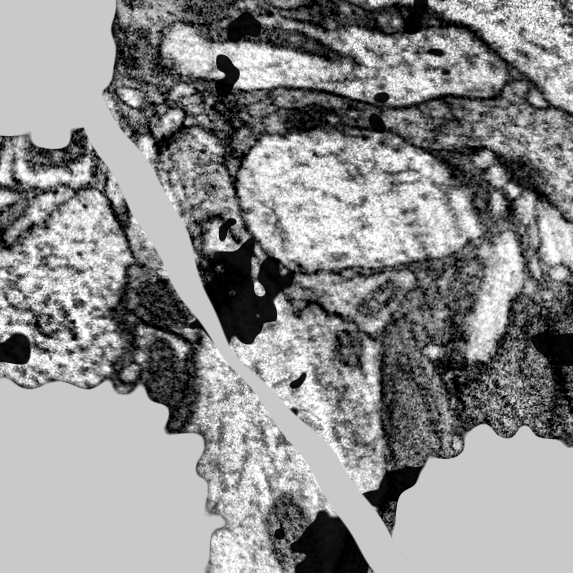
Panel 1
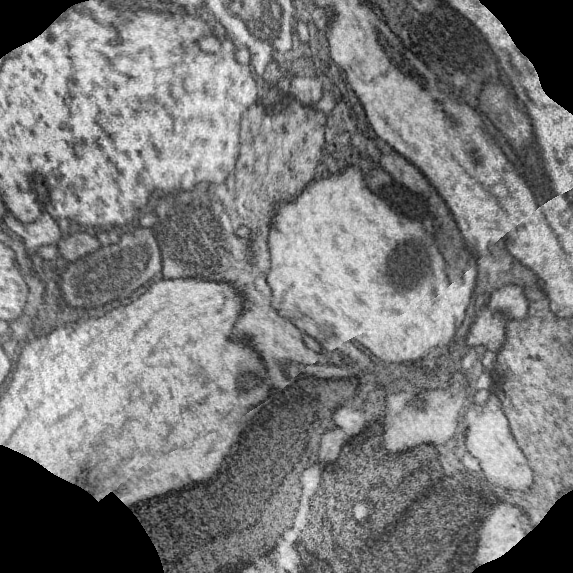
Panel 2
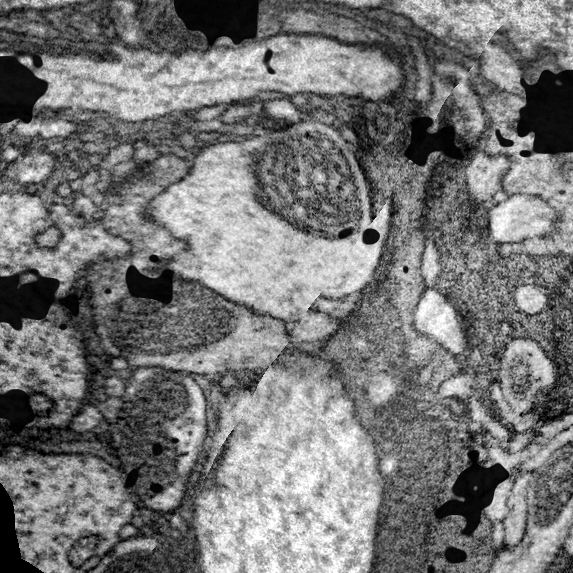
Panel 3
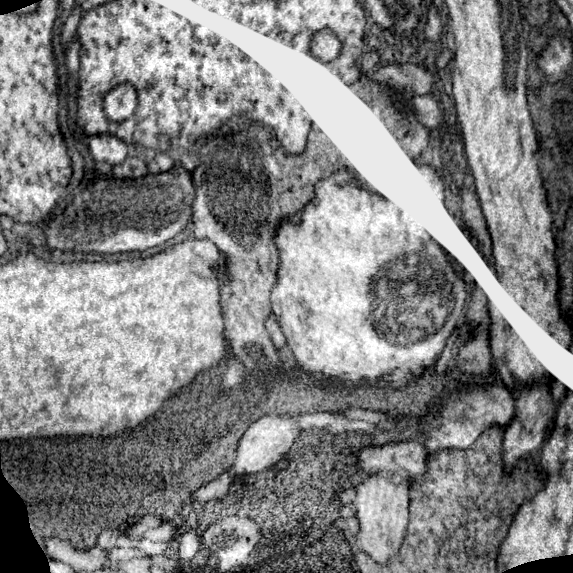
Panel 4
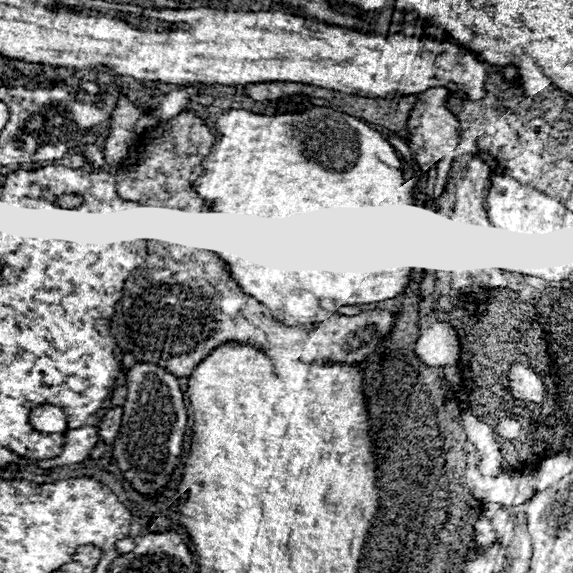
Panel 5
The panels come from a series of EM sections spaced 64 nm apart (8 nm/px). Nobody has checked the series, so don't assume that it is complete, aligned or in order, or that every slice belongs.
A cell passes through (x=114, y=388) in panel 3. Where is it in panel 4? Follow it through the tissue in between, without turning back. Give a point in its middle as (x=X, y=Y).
(x=161, y=163)

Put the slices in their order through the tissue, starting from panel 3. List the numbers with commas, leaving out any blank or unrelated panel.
3, 4, 5, 2, 1

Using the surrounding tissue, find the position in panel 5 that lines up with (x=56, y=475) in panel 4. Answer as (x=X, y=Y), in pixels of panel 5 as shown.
(x=397, y=563)

